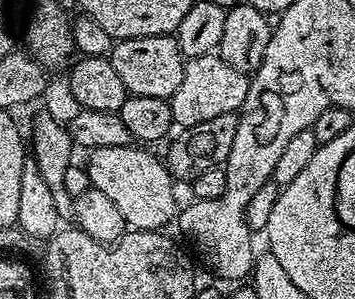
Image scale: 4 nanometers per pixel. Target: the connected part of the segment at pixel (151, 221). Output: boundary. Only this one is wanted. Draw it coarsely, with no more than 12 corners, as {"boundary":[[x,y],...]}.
{"boundary":[[134,143],[92,149],[84,168],[130,229],[176,217],[176,181]]}

